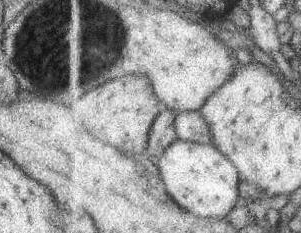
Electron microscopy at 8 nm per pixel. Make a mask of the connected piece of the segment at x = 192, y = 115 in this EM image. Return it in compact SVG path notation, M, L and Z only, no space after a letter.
M185 111L179 114L177 138L201 144L214 144L214 134L203 111Z

